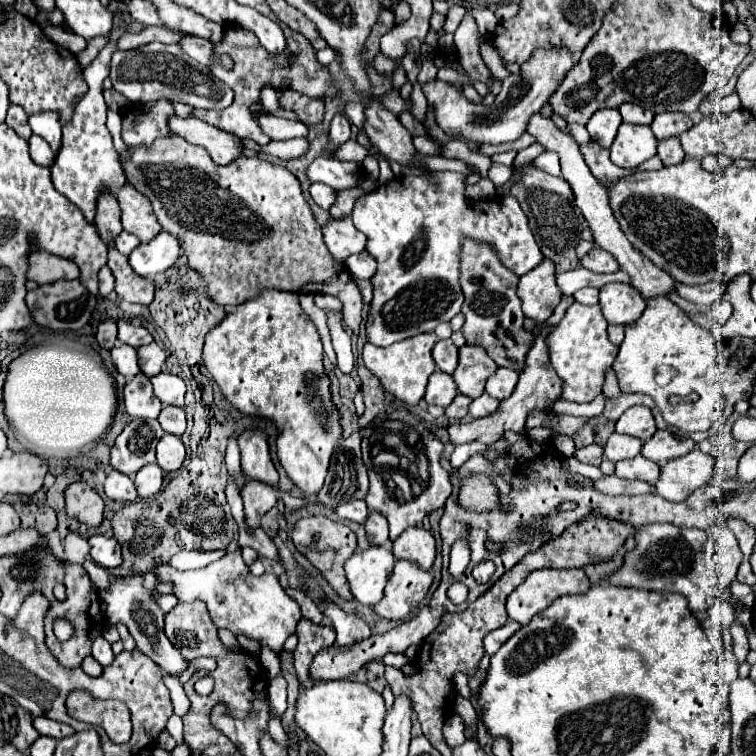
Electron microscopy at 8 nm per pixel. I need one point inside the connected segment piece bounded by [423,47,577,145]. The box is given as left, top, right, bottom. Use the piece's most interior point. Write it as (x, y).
(523, 94)

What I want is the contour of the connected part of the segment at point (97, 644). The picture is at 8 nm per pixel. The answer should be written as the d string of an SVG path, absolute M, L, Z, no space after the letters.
M99 637L99 639L93 641L93 651L91 651L91 655L93 655L101 665L109 665L115 658L113 651L111 651L111 645L109 645L103 637Z

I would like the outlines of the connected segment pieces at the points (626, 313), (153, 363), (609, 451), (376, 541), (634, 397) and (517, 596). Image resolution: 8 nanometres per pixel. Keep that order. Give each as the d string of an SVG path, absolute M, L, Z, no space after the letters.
M609 283L601 287L599 305L611 325L627 325L639 319L647 303L641 293L625 283Z
M157 343L139 347L139 349L137 349L137 355L139 355L139 367L141 367L141 371L143 371L147 377L155 377L157 373L163 371L165 351L163 351Z
M613 433L605 445L605 457L613 463L621 459L633 459L637 453L641 453L641 447L641 441L637 441L635 437Z
M371 511L367 521L365 521L365 529L367 529L367 537L373 545L387 545L389 543L389 527L387 527L387 519L377 513Z
M621 393L619 397L607 399L605 409L603 409L603 415L605 415L607 419L611 419L611 421L617 421L617 419L621 417L621 413L627 411L629 407L633 407L633 405L645 405L645 407L651 407L651 411L653 411L653 415L655 415L655 421L657 421L657 428L671 429L671 427L666 425L666 422L663 421L663 417L661 417L657 405L653 403L653 399L647 397L647 395L641 395L641 393Z
M537 569L533 571L507 599L507 613L513 621L525 625L533 615L547 609L561 595L577 595L585 593L591 587L583 569Z

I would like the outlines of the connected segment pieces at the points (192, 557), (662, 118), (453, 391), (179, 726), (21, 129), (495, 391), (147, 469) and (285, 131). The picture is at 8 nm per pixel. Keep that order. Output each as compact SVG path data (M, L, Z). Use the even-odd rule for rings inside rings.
M179 551L169 565L173 565L175 569L201 569L217 559L221 559L227 551Z
M659 113L651 123L651 129L659 141L679 137L683 131L689 131L689 127L693 127L693 121L685 113Z
M433 371L433 375L429 377L425 401L429 405L447 407L455 399L455 395L457 395L457 387L455 387L453 377L443 373L443 371Z
M171 715L169 723L167 723L167 731L169 731L169 735L177 741L177 745L183 745L183 743L185 743L185 741L183 741L183 723L181 723L181 717Z
M11 105L11 107L9 107L5 122L25 140L28 140L32 135L32 130L28 124L27 113L25 113L21 107L17 107L17 105Z
M499 367L489 379L487 379L487 393L499 401L507 399L517 385L517 373L507 367Z
M153 463L153 465L145 465L137 475L135 475L135 489L137 489L137 495L141 499L147 499L147 497L153 497L163 485L163 469Z
M271 113L261 115L261 127L263 127L263 131L265 131L273 141L285 141L285 139L293 139L293 137L305 137L307 131L309 131L305 123L279 119L279 117L271 115Z

